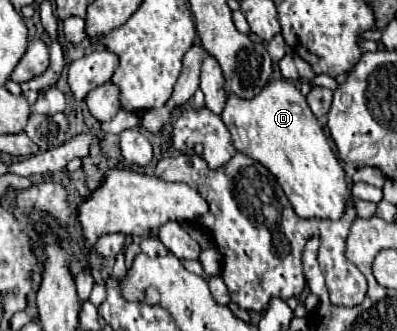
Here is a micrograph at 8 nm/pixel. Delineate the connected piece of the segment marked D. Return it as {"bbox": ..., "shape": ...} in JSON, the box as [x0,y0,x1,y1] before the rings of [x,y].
{"bbox":[222,79,352,219],"shape":[[[288,79],[270,81],[256,99],[228,95],[222,121],[232,133],[236,151],[260,161],[282,185],[284,195],[302,219],[340,219],[352,201],[346,173],[334,155],[306,97]]]}

